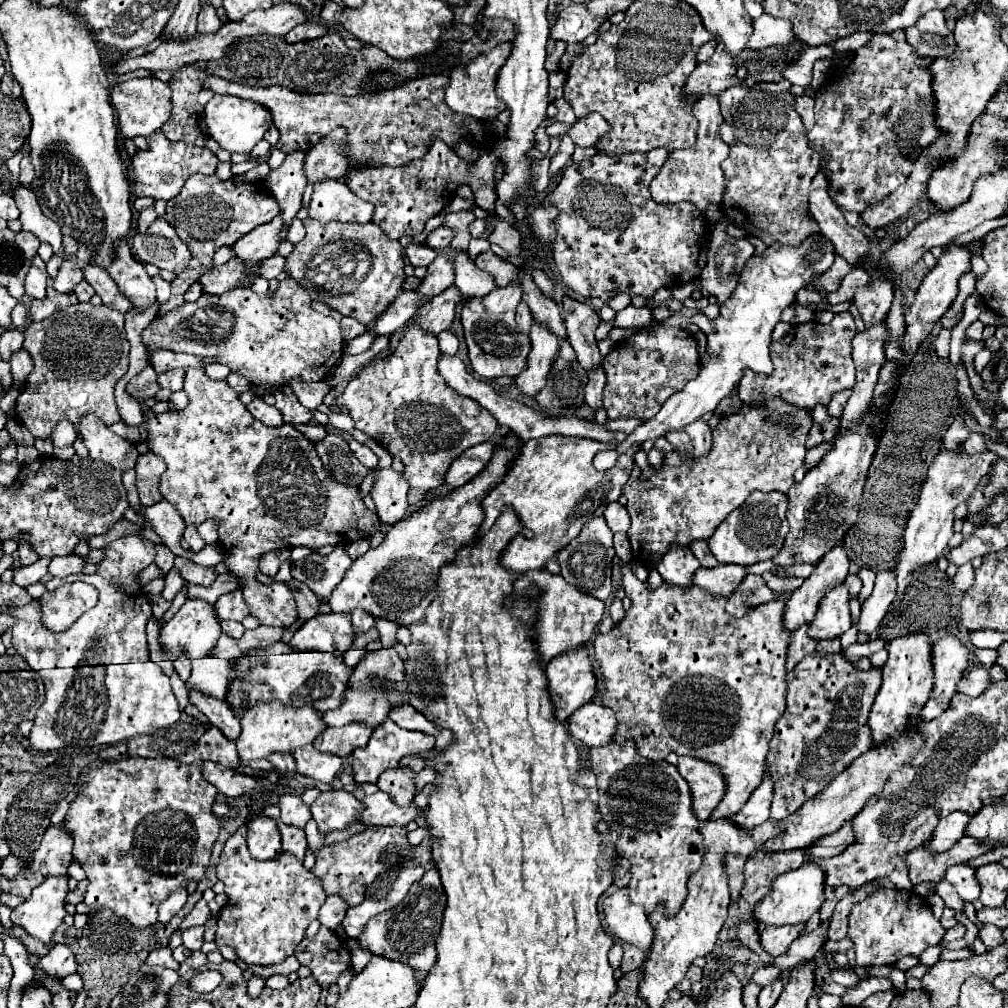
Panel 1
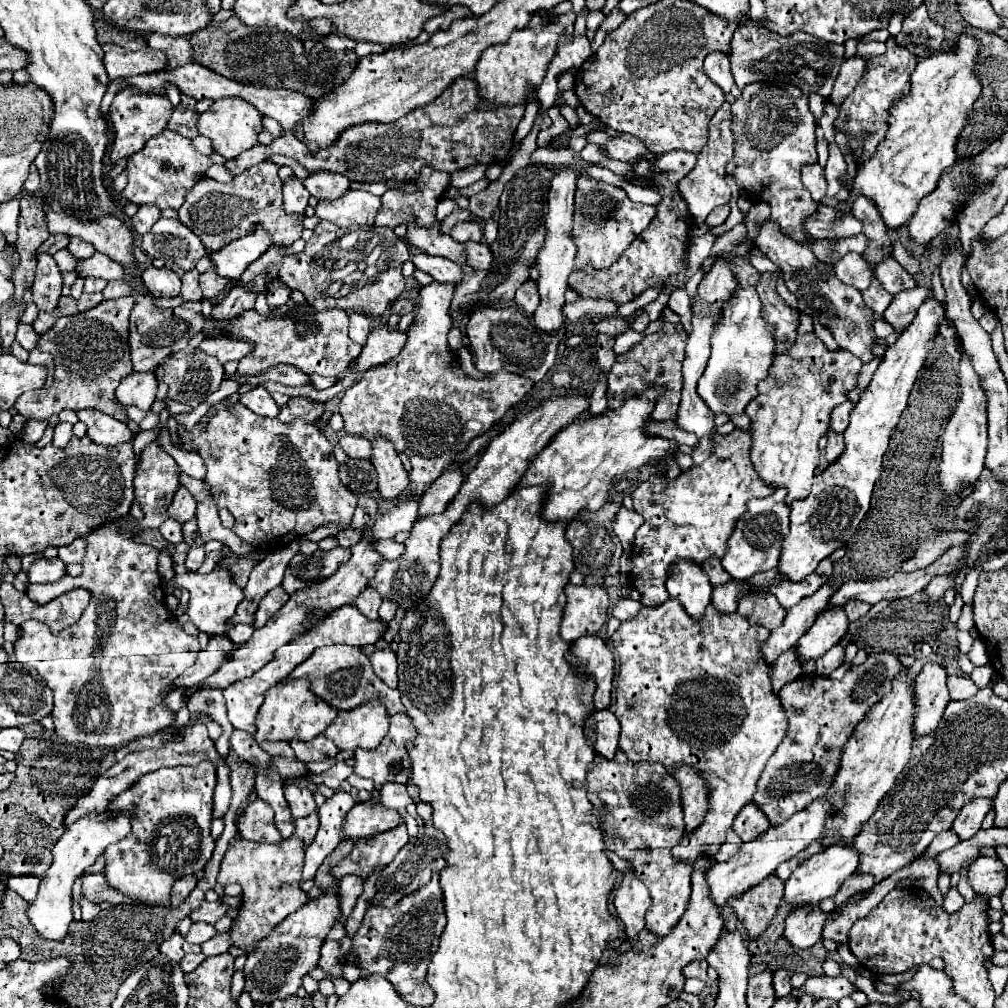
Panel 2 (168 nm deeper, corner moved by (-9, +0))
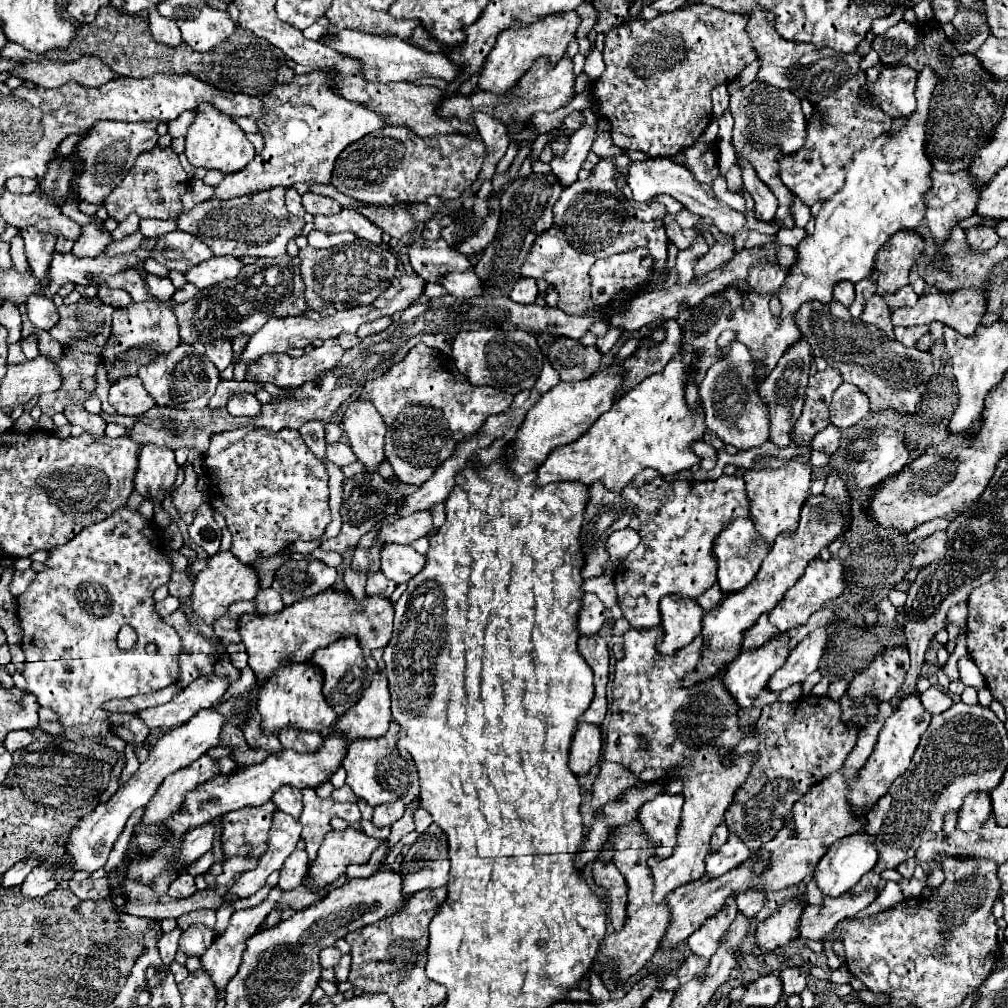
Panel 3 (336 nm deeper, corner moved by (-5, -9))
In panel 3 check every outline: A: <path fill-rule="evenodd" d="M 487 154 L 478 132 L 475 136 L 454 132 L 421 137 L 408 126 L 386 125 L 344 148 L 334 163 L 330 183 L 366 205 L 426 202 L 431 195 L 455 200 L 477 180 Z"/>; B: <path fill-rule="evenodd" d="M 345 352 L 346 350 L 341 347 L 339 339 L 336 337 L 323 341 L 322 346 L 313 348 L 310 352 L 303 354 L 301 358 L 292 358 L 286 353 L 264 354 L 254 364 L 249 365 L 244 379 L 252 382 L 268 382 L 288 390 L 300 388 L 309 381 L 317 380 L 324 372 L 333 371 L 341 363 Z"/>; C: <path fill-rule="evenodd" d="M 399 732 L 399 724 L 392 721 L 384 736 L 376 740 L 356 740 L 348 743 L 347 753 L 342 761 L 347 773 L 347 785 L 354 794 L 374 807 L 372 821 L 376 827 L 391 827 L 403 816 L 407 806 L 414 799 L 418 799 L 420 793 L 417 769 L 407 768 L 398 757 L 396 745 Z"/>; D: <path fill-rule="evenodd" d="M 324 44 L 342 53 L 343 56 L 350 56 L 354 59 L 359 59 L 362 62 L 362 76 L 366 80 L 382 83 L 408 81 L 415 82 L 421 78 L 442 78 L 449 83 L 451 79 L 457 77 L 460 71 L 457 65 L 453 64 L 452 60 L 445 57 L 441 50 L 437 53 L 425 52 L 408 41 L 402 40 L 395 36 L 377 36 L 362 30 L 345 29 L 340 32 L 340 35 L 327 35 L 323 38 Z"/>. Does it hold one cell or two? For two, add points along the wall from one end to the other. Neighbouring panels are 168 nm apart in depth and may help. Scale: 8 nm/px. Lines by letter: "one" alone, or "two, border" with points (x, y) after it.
A: one
B: one
C: two, border (407, 805), (400, 799), (395, 799), (380, 803), (374, 807)
D: one

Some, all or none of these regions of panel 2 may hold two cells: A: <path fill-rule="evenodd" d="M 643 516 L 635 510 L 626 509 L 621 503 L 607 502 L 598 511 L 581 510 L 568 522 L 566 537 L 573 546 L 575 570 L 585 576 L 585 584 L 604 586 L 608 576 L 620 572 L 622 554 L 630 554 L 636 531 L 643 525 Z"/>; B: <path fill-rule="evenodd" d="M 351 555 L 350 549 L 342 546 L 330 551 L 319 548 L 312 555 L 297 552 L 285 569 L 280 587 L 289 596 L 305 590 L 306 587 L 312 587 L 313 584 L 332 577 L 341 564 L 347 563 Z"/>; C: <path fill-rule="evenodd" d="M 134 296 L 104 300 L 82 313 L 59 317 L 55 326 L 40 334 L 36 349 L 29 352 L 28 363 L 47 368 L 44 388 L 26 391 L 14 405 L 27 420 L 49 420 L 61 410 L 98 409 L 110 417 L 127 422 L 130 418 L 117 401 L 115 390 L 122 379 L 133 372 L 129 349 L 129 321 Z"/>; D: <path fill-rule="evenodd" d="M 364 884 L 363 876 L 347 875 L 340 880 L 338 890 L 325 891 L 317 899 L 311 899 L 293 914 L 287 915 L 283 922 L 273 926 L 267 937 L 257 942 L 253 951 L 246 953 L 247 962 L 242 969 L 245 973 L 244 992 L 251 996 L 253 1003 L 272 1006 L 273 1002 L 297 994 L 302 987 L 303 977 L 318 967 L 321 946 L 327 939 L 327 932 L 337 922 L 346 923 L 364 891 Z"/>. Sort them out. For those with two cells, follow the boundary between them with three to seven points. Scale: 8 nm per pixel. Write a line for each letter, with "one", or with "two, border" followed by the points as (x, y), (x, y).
A: two, border (621, 505), (613, 521), (612, 529), (624, 553)
B: one
C: two, border (36, 349), (46, 351), (54, 362), (52, 383), (44, 388)
D: two, border (339, 889), (340, 914), (337, 917), (338, 921)

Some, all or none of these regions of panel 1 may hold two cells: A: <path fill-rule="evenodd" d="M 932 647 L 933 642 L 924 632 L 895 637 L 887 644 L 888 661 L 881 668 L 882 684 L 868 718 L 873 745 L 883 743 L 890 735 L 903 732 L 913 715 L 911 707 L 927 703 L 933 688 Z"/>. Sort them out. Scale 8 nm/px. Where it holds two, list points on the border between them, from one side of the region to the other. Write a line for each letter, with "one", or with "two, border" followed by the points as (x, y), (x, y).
A: one

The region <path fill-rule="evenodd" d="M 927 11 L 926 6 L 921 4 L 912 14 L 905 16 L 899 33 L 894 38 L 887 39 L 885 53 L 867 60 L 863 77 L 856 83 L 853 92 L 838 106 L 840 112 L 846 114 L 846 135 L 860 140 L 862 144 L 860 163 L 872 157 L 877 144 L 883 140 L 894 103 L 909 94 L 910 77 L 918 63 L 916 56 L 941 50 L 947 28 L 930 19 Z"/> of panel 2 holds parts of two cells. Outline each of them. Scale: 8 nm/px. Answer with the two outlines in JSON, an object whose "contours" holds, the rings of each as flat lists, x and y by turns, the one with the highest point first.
{"contours":[[[921,4,912,14,905,16,901,30,894,35,897,44,906,47,915,56,940,51,945,39,947,28,930,19,927,11,926,6]],[[894,38,887,39,886,45,885,53,867,60,863,77,856,83,853,92,838,106,840,112,846,114,846,135,848,138,860,140,862,144,860,163,872,157,877,144,883,140,890,110,898,99,909,94,910,77,918,63,914,53,901,47]]]}

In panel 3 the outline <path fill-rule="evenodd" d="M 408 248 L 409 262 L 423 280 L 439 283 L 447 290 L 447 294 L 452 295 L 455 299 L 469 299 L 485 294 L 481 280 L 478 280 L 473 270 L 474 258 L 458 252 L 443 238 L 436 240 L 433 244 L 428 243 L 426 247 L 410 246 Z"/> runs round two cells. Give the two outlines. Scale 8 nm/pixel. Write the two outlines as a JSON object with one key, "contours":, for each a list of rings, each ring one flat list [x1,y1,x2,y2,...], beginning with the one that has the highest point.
{"contours":[[[443,238,426,247,408,247,409,262,417,275,428,282,439,283,439,279,451,272,465,272,474,267,475,260,458,252]],[[473,267,465,272,446,273,439,279,439,284,447,290,447,294,455,299,469,299,485,294,481,280,478,280]]]}

